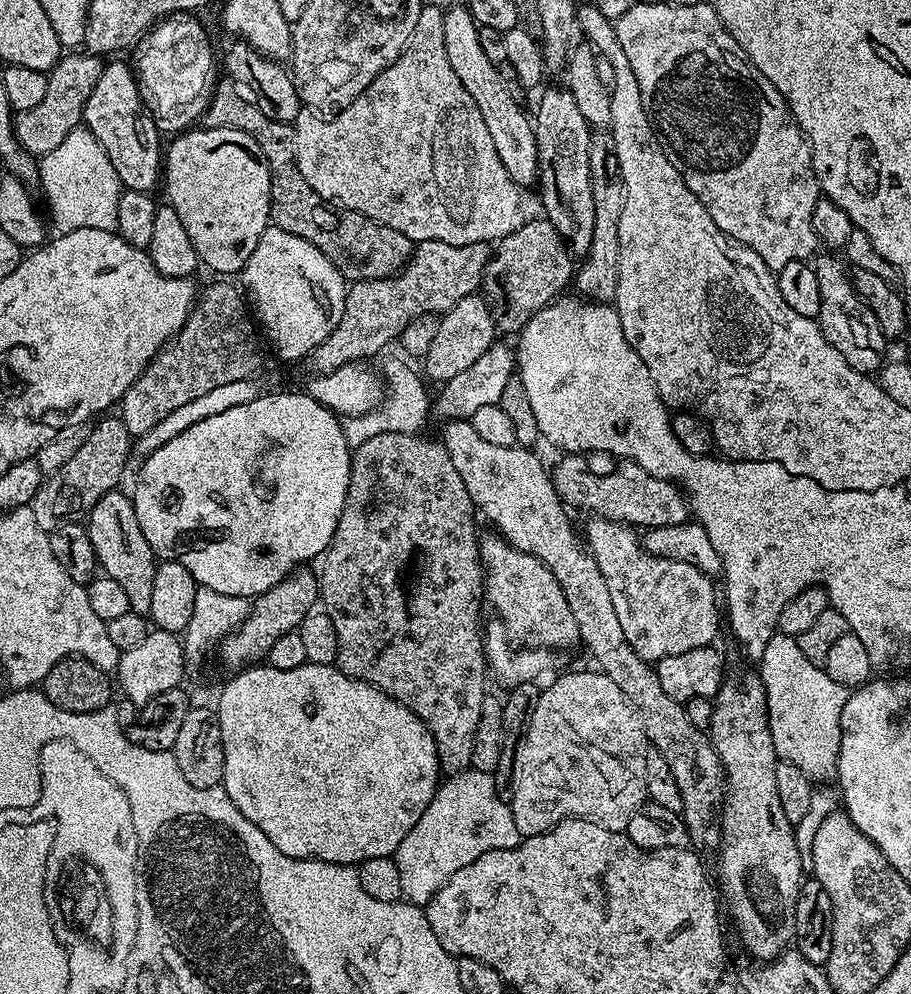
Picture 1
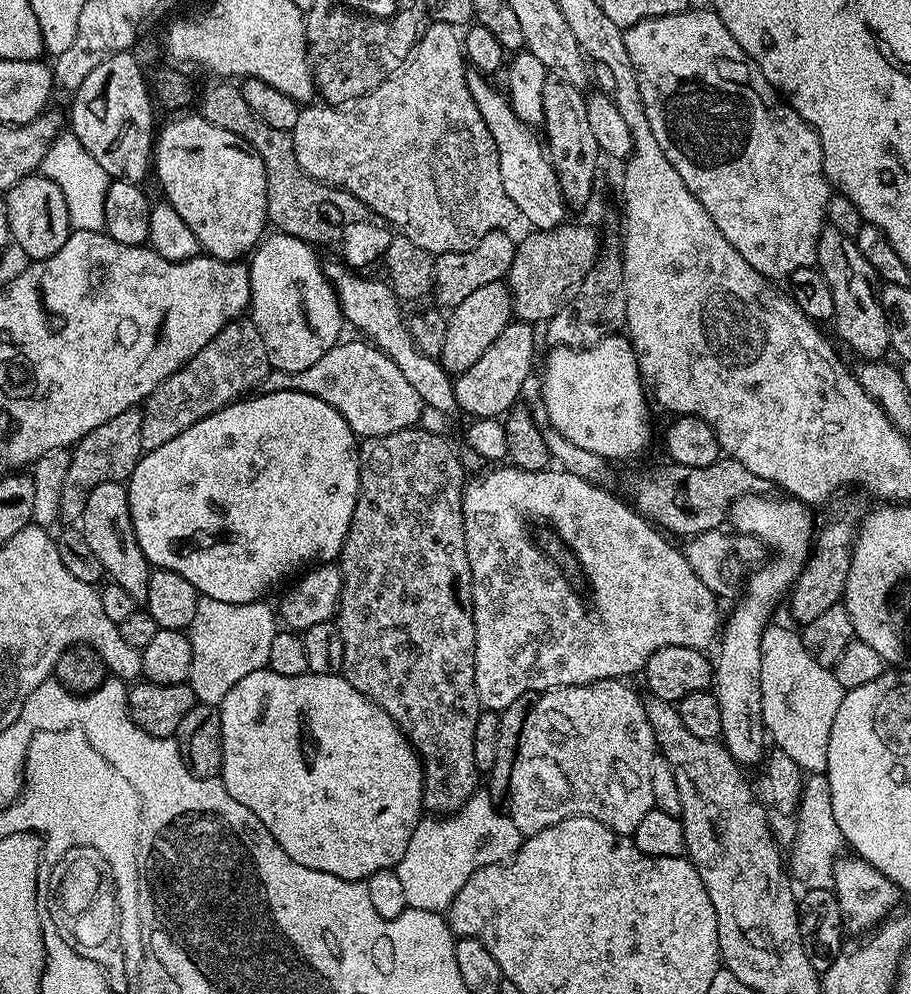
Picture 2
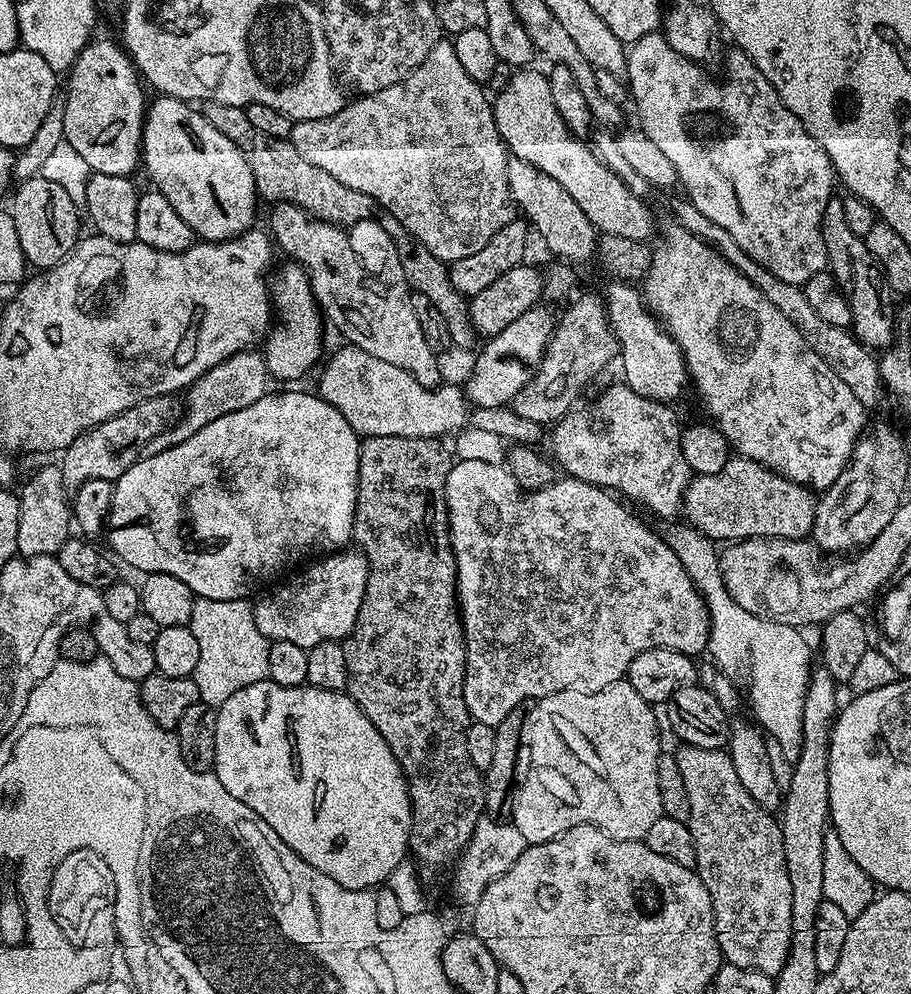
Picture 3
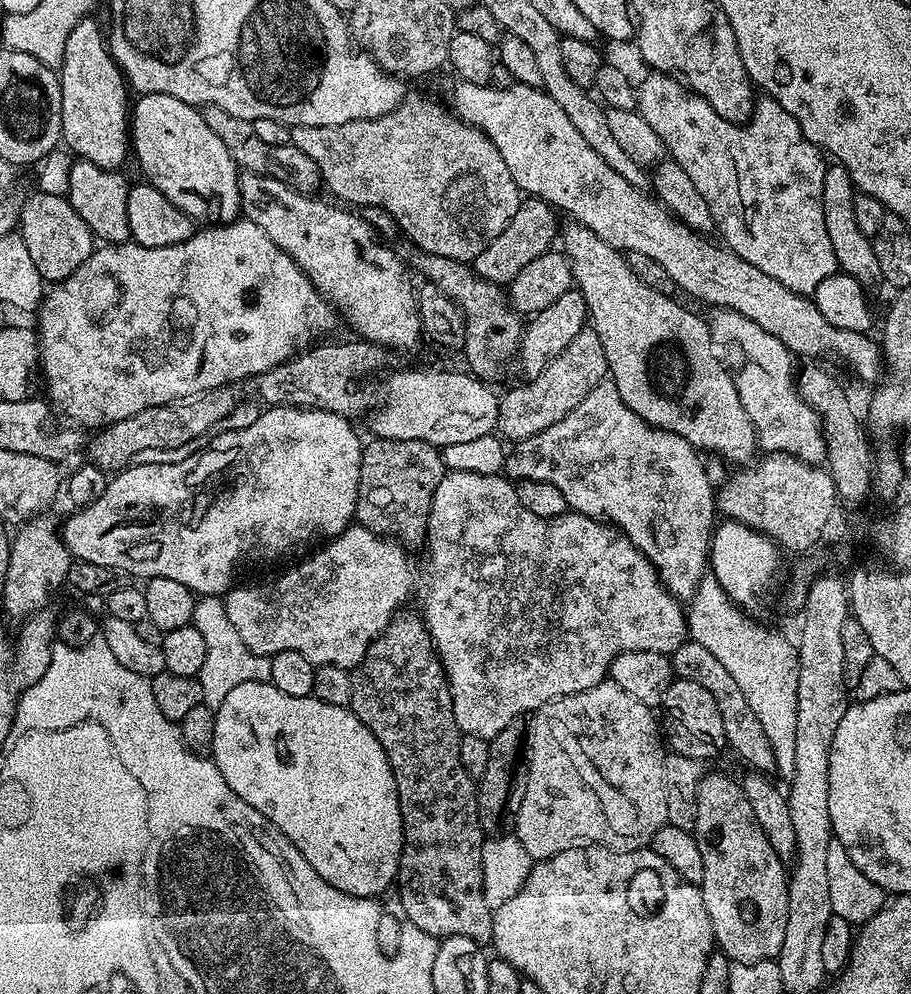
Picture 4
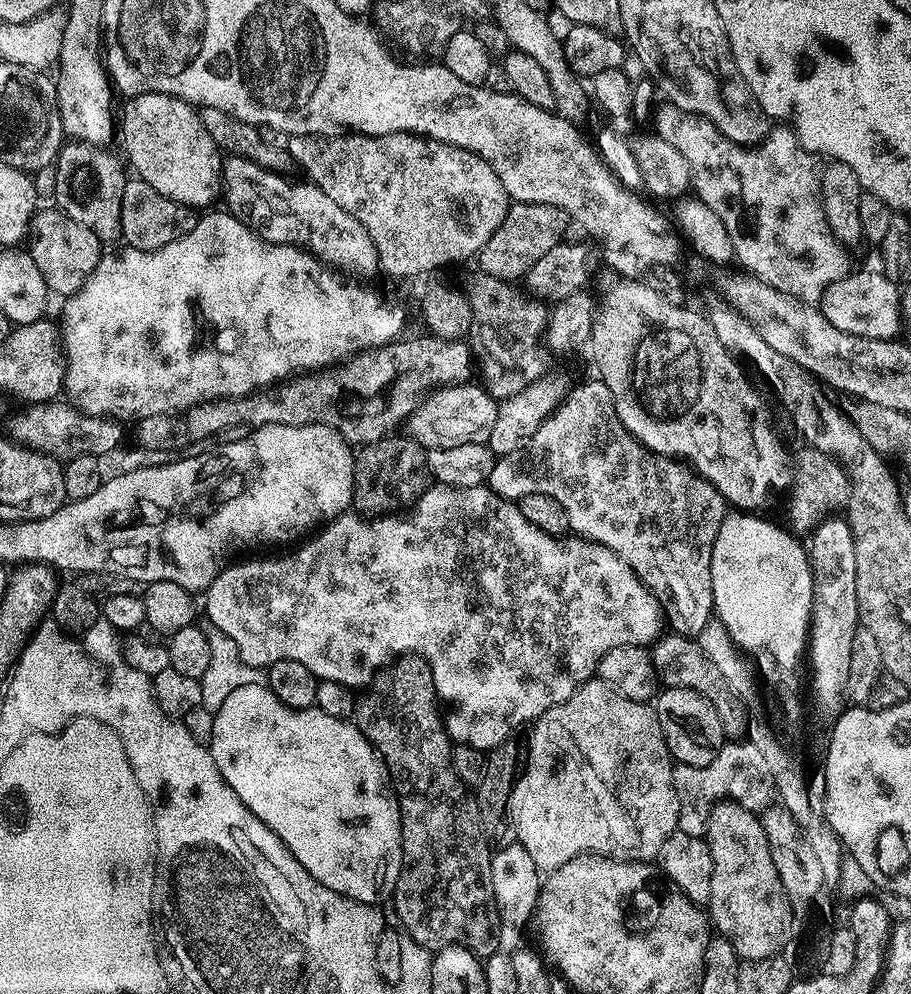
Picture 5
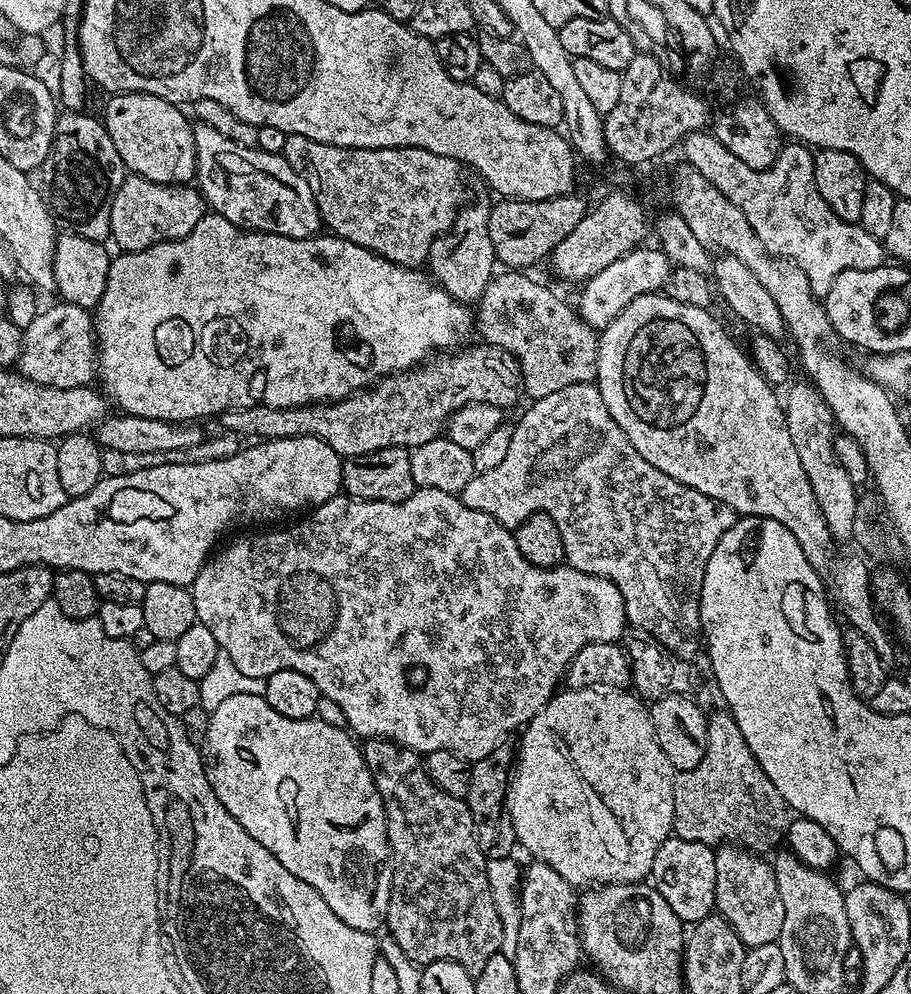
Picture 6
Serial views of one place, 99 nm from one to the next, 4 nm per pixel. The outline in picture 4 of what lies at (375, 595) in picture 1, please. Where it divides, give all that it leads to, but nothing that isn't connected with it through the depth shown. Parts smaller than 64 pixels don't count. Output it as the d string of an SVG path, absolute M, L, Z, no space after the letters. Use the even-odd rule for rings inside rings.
M372 438L372 441L363 445L360 453L360 485L356 499L355 523L371 532L381 534L395 534L399 543L413 546L425 539L428 531L428 515L434 498L434 490L438 490L438 482L442 482L446 469L441 449L435 444L427 444L421 440L381 440ZM404 615L392 617L379 638L368 647L363 662L351 673L352 713L378 738L392 767L400 799L404 853L400 855L400 870L394 884L400 889L404 920L412 923L413 929L433 938L465 936L488 942L492 938L494 910L486 902L484 893L482 850L486 837L478 822L476 780L466 774L462 758L458 758L462 733L454 718L448 679L432 645L432 635L419 615Z

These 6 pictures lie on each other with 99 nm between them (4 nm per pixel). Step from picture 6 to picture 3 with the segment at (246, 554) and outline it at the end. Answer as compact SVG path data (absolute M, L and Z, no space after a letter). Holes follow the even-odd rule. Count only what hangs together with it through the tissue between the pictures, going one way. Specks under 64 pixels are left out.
M456 460L453 463L450 474L446 478L446 506L448 507L448 529L450 530L450 538L452 539L452 549L454 550L454 558L456 559L456 599L460 609L460 620L464 624L464 645L466 646L466 674L464 675L464 697L466 698L466 706L468 707L469 717L477 724L495 725L502 722L502 718L506 718L506 714L510 714L510 710L521 707L525 702L535 702L550 694L558 694L562 690L578 690L579 692L597 692L611 684L617 684L619 680L625 679L628 675L628 667L630 662L634 662L634 658L638 658L638 654L642 654L646 650L654 650L655 648L669 648L670 650L678 650L682 654L696 658L699 652L702 653L708 647L708 635L710 634L710 618L708 617L708 608L704 604L703 595L694 586L694 582L690 578L690 574L686 574L686 566L682 566L682 562L678 558L678 554L674 554L674 550L668 545L659 531L651 532L638 517L637 513L623 499L617 498L606 488L599 488L593 484L587 484L581 480L571 478L558 478L550 486L540 488L537 492L525 492L520 487L519 482L514 478L514 474L510 474L504 464L491 464L490 462L466 462L465 460ZM341 550L320 558L301 576L255 601L254 622L268 639L294 642L294 646L313 648L327 640L343 641L358 622L358 610L366 594L368 559L359 550Z

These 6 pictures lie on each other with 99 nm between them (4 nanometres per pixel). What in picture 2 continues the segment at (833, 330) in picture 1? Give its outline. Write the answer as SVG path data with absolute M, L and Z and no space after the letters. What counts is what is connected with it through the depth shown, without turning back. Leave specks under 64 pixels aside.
M825 226L818 238L815 267L826 278L830 294L834 294L832 320L836 324L836 332L840 335L841 342L850 351L857 352L861 361L887 357L884 355L889 355L890 352L888 323L877 289L872 289L872 283L877 283L878 277L874 266L870 266L870 262L862 258L862 250L858 250L855 239L842 234L842 230Z

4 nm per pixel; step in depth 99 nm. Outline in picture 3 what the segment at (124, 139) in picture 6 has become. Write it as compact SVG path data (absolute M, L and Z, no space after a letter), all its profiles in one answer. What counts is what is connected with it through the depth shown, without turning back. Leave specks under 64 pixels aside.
M163 94L147 105L144 118L144 142L142 145L142 168L148 171L152 179L151 187L170 201L170 206L182 214L186 226L190 226L193 237L204 242L235 240L253 227L252 219L256 216L256 183L254 174L238 146L206 122L203 111L196 112L187 100L178 100L174 96Z

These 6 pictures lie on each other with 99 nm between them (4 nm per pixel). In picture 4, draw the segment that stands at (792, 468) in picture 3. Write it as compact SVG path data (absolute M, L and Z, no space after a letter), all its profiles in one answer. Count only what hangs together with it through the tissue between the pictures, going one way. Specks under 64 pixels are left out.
M717 308L712 314L713 316L707 317L706 320L712 346L716 349L716 355L720 357L721 364L732 375L732 381L738 390L738 398L756 431L757 445L768 454L782 452L785 456L793 456L807 464L823 465L827 457L824 427L821 424L819 413L804 403L804 399L796 390L794 368L792 372L794 353L777 336L762 330L762 326L758 326L758 322L754 322L734 310Z

